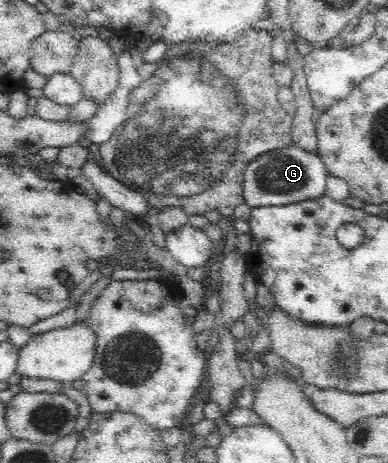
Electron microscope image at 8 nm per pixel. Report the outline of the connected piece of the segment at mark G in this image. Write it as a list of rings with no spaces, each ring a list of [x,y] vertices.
[[[295,142],[284,148],[262,152],[248,162],[243,175],[243,198],[251,208],[281,206],[306,201],[324,195],[329,175],[317,153],[302,150]]]

